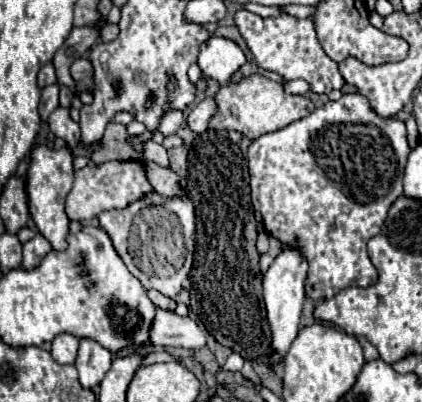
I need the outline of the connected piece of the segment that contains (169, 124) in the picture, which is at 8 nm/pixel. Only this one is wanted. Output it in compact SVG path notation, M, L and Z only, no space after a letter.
M171 108L171 110L167 110L167 112L163 114L163 118L161 118L161 122L159 122L159 132L161 132L163 136L175 134L175 130L179 128L181 122L183 122L183 112Z

